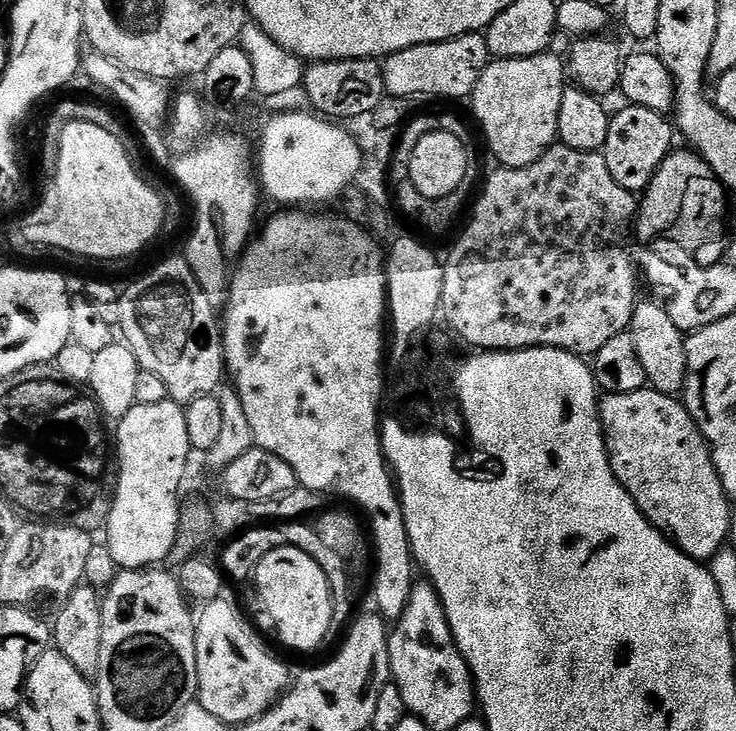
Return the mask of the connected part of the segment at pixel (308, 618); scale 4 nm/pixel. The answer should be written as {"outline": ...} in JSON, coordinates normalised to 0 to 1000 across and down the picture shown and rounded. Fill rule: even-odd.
{"outline":[[[375,750],[348,776],[345,800],[361,836],[375,852],[375,865],[391,886],[402,892],[424,892],[454,859],[451,847],[451,808],[438,785],[438,774],[410,758],[404,750]]]}

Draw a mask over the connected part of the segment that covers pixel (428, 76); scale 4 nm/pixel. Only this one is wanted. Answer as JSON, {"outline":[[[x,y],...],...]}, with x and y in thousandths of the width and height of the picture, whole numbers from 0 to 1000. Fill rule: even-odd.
{"outline":[[[640,44],[606,57],[590,57],[573,63],[557,63],[557,68],[541,68],[541,74],[526,78],[520,83],[522,124],[529,131],[560,137],[565,131],[594,131],[598,137],[625,137],[640,133],[649,118],[649,107],[655,107],[663,94],[666,78],[663,74],[663,56],[651,44]]]}

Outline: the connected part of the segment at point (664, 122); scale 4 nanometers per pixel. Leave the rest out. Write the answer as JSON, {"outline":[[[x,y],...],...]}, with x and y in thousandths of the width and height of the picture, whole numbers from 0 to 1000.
{"outline":[[[848,145],[838,159],[836,155],[827,163],[823,194],[818,204],[818,211],[823,216],[823,227],[829,227],[829,238],[834,238],[834,249],[840,249],[840,254],[856,260],[860,265],[874,264],[875,259],[880,256],[880,250],[889,244],[891,234],[899,227],[902,218],[909,208],[914,207],[913,181],[916,186],[916,175],[909,160],[889,150]]]}

